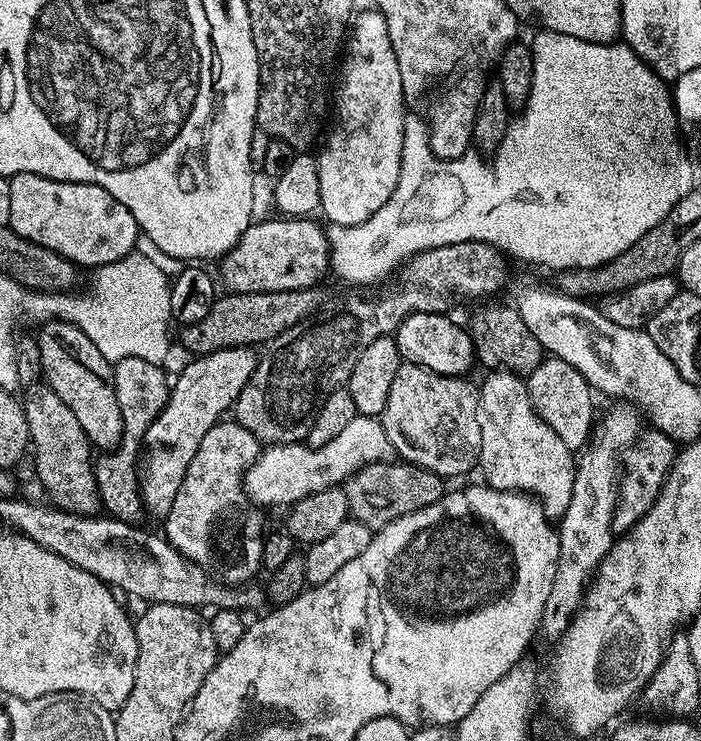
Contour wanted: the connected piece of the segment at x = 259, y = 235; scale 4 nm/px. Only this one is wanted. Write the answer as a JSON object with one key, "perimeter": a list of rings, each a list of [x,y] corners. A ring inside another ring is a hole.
{"perimeter":[[[260,220],[248,225],[238,242],[219,261],[219,279],[228,292],[282,292],[315,288],[330,272],[325,229],[312,220]]]}

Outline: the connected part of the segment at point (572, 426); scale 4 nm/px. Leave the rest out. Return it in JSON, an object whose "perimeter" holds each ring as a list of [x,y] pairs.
{"perimeter":[[[548,356],[527,375],[526,383],[532,408],[539,417],[561,438],[567,449],[581,451],[591,437],[596,416],[592,406],[594,394],[582,374],[568,362]]]}

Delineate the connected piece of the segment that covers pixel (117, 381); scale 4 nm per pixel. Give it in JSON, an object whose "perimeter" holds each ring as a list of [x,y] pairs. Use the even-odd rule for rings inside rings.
{"perimeter":[[[122,358],[121,360],[115,361],[112,373],[114,374],[114,390],[118,394],[118,406],[122,410],[122,426],[124,427],[124,436],[120,440],[120,447],[115,450],[108,450],[103,453],[104,456],[95,461],[94,467],[96,470],[96,485],[98,486],[98,494],[100,495],[100,503],[102,505],[103,511],[107,515],[111,516],[113,520],[127,520],[129,522],[139,521],[139,516],[141,512],[142,516],[142,501],[140,499],[140,489],[138,487],[138,453],[142,447],[142,441],[146,430],[150,426],[150,422],[154,422],[154,418],[158,418],[158,414],[163,410],[165,402],[168,401],[168,393],[170,391],[170,380],[169,377],[164,377],[165,369],[161,365],[155,364],[154,362],[146,362],[146,358]]]}

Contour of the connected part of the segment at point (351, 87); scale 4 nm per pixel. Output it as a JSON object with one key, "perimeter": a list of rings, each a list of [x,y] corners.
{"perimeter":[[[364,10],[355,17],[350,28],[350,39],[342,56],[342,64],[343,60],[340,93],[337,96],[335,93],[334,96],[336,121],[332,124],[332,133],[323,137],[324,149],[321,150],[320,156],[315,157],[315,162],[320,195],[319,211],[324,212],[329,225],[353,228],[378,214],[378,210],[382,210],[382,206],[390,202],[394,186],[398,186],[398,174],[402,170],[402,134],[406,115],[402,74],[398,70],[398,58],[394,58],[394,46],[390,46],[390,30],[386,30],[384,15],[379,10]]]}

